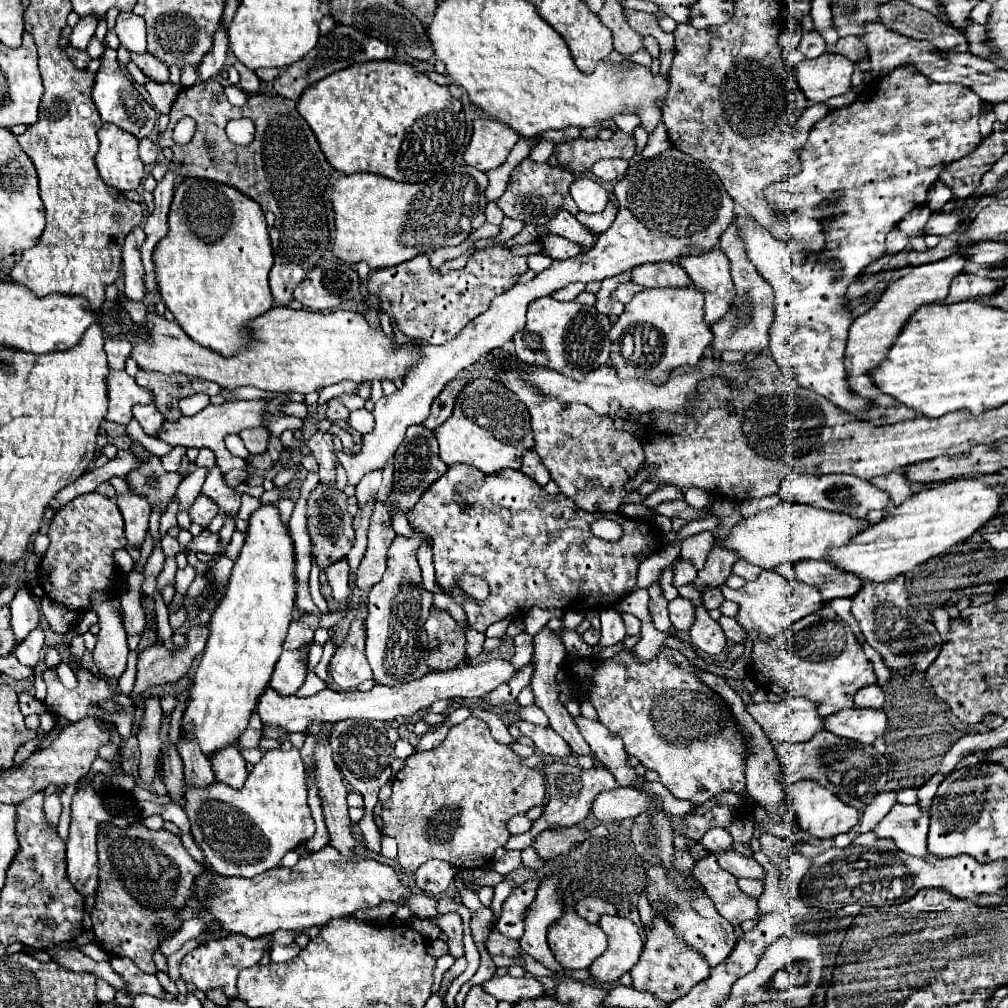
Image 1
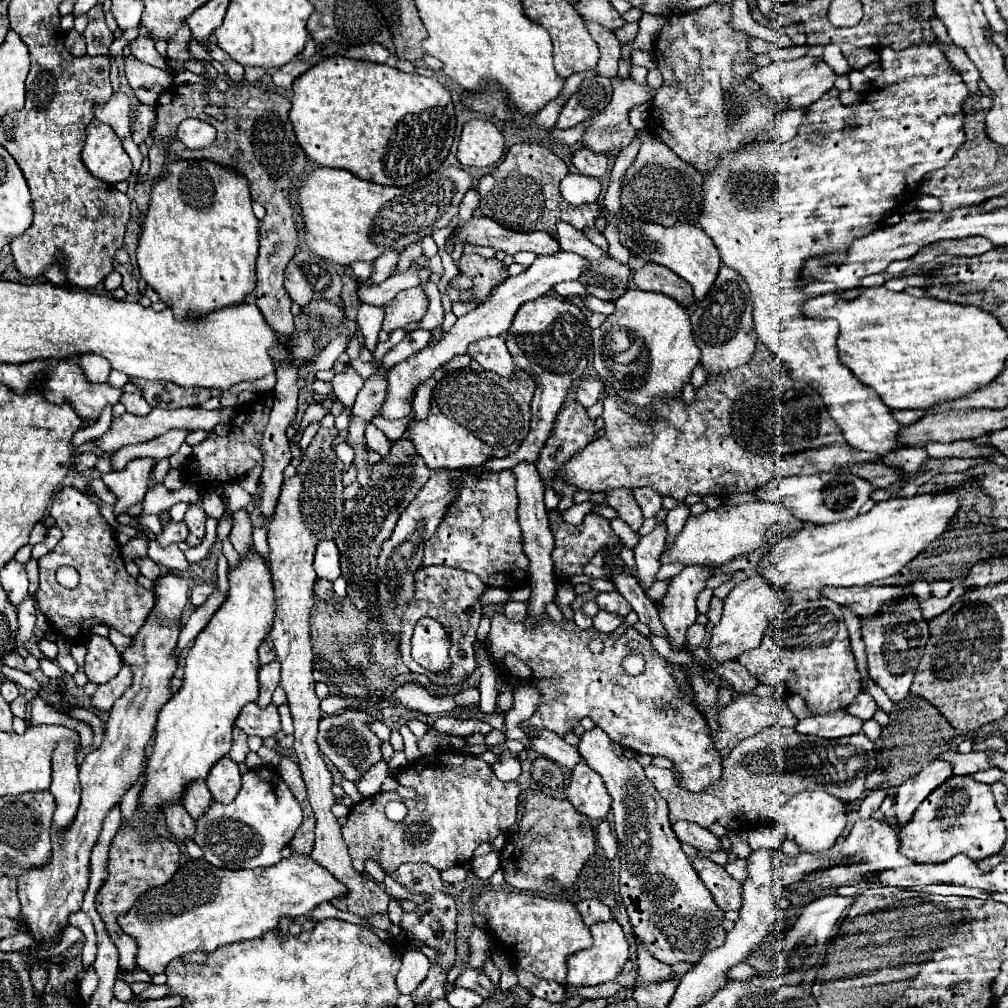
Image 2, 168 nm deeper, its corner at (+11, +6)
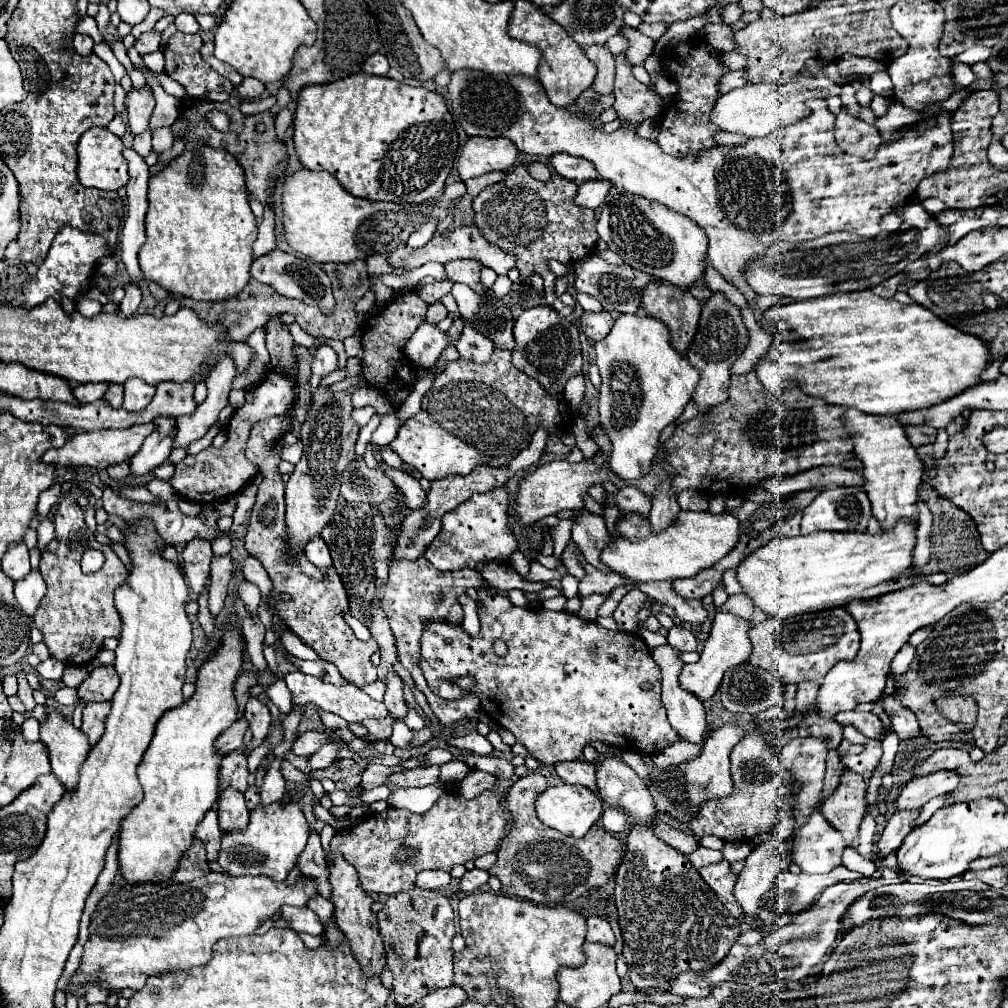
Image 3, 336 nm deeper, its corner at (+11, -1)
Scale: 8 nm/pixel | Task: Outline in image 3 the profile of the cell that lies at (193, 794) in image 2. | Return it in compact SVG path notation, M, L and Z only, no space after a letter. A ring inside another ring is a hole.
M208 810L202 822L196 828L196 838L200 838L206 846L208 860L218 858L218 842L220 842L220 826L218 826L218 816L216 810Z

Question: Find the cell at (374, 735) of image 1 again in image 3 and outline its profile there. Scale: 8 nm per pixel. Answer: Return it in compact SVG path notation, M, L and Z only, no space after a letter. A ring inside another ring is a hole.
M312 730L312 732L306 732L306 734L300 734L298 740L294 742L294 748L292 752L298 754L298 756L312 756L314 752L318 752L324 744L332 742L332 734L328 732L318 732L318 730Z

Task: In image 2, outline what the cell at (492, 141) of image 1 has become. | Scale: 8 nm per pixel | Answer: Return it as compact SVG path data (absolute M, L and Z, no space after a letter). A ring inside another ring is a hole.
M472 119L464 125L458 161L464 167L490 167L504 155L504 135L486 119Z

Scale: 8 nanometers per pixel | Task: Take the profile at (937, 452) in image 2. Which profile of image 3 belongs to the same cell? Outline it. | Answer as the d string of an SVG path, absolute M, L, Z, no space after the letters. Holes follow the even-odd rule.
M906 426L904 430L914 448L934 444L934 440L936 440L936 430L930 426Z

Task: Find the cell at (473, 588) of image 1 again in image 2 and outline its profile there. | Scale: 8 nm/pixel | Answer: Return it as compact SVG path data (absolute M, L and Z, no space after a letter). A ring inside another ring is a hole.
M428 565L428 567L420 567L414 573L414 583L420 583L414 591L414 597L408 603L408 609L402 613L402 631L400 631L400 657L404 661L404 665L412 671L412 673L422 673L428 677L428 681L432 685L438 687L452 687L452 685L462 685L474 671L476 671L476 659L474 659L474 639L476 639L476 629L482 617L482 605L480 605L480 597L484 595L484 591L488 589L486 583L464 569L454 569L454 567L436 567L436 565ZM422 617L434 617L436 621L442 623L442 627L450 633L450 659L452 659L452 667L450 673L446 675L434 675L430 671L426 671L424 667L420 667L418 663L410 657L410 639L412 639L414 627L418 623L418 619Z

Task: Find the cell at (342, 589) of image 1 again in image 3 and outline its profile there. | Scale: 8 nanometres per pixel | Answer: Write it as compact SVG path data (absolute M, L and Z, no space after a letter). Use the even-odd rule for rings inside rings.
M316 536L314 540L308 542L308 546L306 546L306 558L308 558L316 568L320 568L320 570L332 568L330 550L328 550L326 542L324 542L320 536Z

